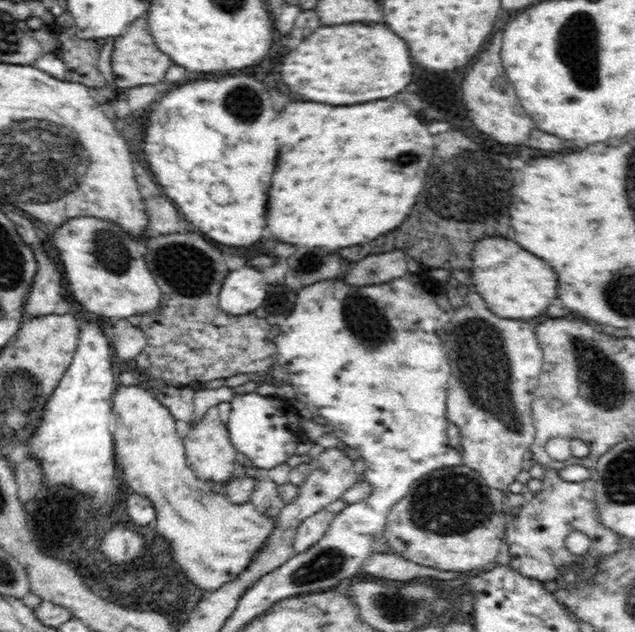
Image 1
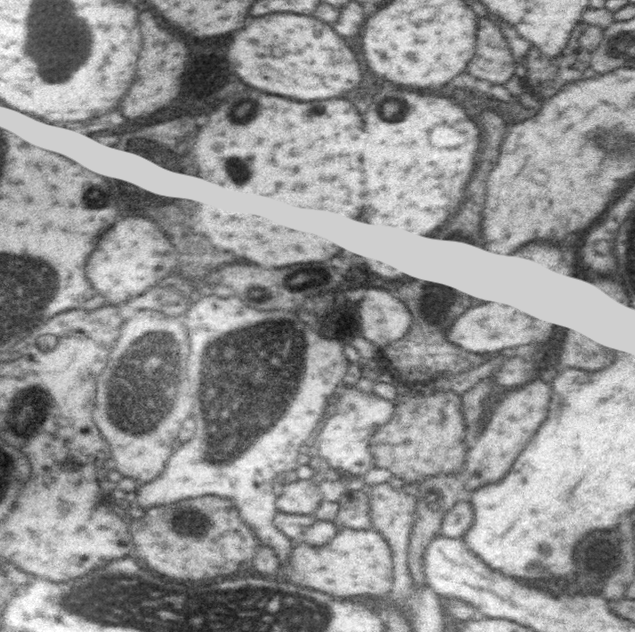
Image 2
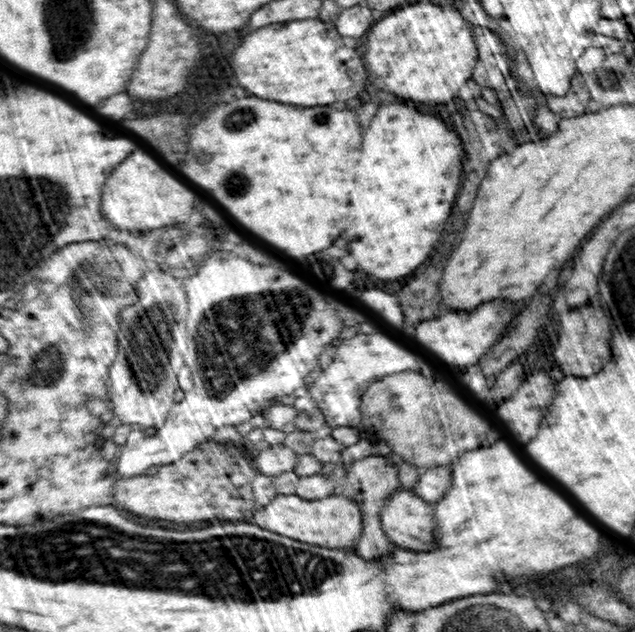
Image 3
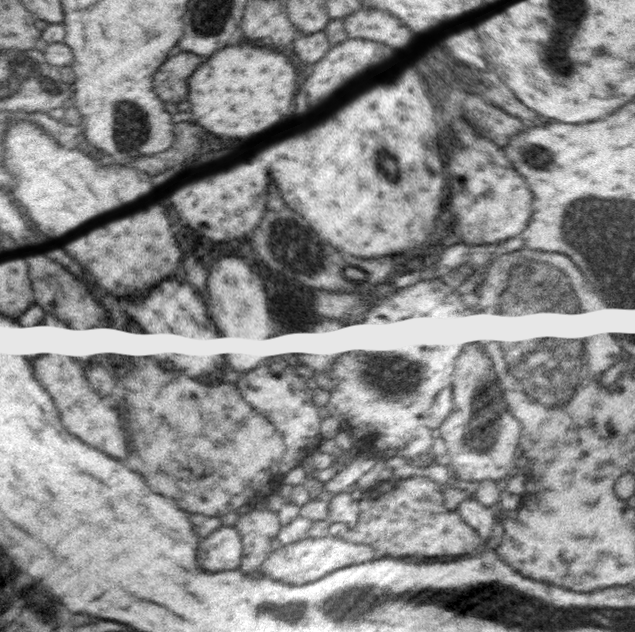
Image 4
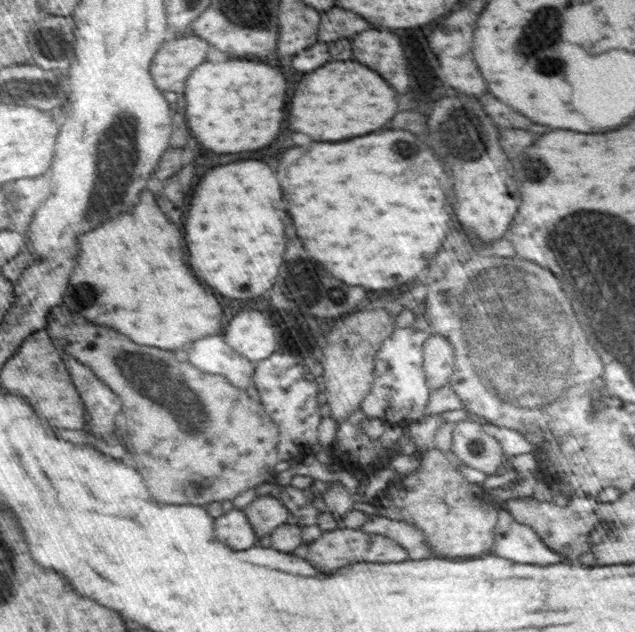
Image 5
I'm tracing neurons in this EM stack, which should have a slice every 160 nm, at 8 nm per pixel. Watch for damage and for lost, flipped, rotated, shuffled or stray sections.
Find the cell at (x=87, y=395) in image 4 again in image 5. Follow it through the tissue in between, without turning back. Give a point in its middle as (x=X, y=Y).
(x=36, y=373)

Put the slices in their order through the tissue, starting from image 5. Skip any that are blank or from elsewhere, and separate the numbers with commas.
5, 4, 3, 2, 1

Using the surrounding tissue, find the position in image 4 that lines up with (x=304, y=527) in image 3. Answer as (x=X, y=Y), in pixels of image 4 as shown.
(x=305, y=568)

